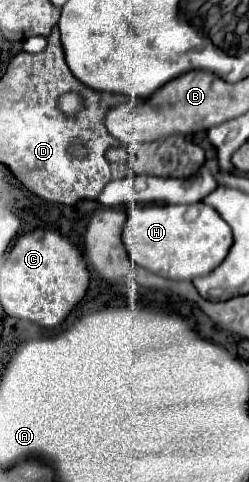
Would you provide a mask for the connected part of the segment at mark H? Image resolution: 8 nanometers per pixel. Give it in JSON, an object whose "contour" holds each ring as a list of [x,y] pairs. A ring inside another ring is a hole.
{"contour":[[[206,203],[194,205],[132,205],[122,233],[128,255],[138,267],[144,267],[166,279],[194,279],[216,269],[230,251],[232,229]]]}

